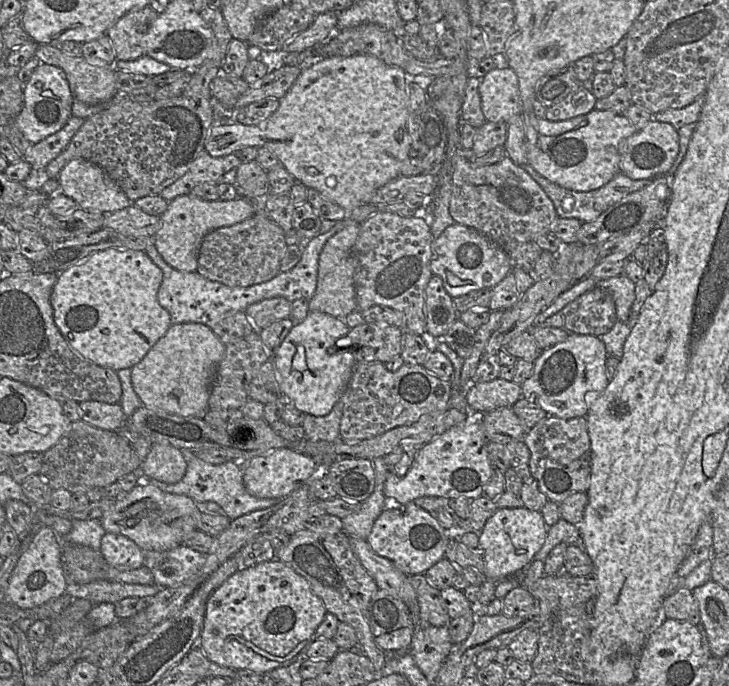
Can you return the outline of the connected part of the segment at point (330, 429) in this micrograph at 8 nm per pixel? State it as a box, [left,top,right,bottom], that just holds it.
[302,400,343,441]

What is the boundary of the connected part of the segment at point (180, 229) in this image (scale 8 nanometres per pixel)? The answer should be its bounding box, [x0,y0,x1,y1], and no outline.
[154,194,255,272]

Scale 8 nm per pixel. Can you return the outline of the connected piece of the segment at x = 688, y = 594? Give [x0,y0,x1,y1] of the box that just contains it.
[662,588,701,625]

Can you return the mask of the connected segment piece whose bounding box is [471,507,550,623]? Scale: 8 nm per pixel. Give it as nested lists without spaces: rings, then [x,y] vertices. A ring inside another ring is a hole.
[[[521,507],[521,508],[498,508],[496,510],[496,512],[486,521],[482,532],[479,536],[479,544],[482,547],[482,549],[484,549],[484,561],[485,561],[485,582],[480,586],[481,589],[481,595],[478,599],[478,601],[476,601],[475,603],[471,603],[471,610],[473,611],[473,615],[474,615],[474,623],[475,623],[475,618],[479,618],[482,615],[487,615],[487,606],[488,604],[495,599],[495,588],[496,585],[499,581],[501,581],[502,579],[505,579],[513,574],[515,574],[516,572],[520,571],[521,569],[523,569],[530,561],[533,561],[532,558],[534,557],[534,555],[541,549],[541,547],[543,546],[546,537],[547,537],[547,533],[549,530],[550,526],[548,526],[544,519],[543,516],[541,514],[541,512],[539,511],[534,511],[534,510],[529,510],[526,507]]]

